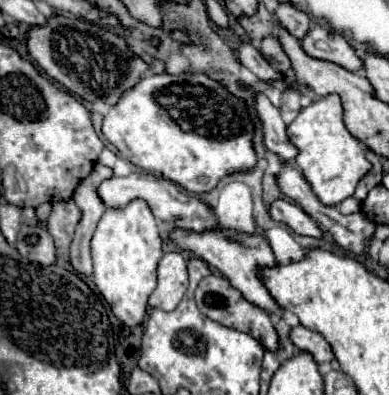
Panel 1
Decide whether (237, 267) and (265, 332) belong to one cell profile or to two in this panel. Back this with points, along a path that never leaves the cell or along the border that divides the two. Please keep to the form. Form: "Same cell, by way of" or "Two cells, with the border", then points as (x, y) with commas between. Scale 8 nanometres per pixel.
Two cells, with the border (216, 272), (225, 276), (229, 283), (243, 294), (247, 301), (254, 303), (274, 318)

